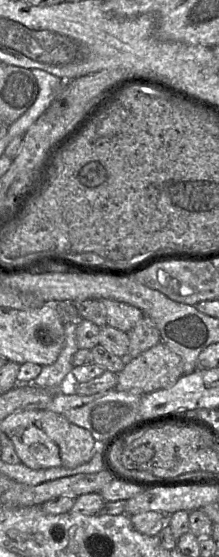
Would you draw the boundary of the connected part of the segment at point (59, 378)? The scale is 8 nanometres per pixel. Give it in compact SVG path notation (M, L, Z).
M78 324L65 325L65 342L57 360L51 365L42 366L38 377L33 385L45 389L59 389L66 386L72 370L72 359L78 350L76 341L76 330Z

